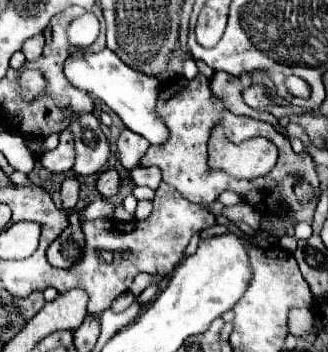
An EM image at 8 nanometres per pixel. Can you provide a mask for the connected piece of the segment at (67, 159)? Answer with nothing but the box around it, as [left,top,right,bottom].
[39,131,75,173]

